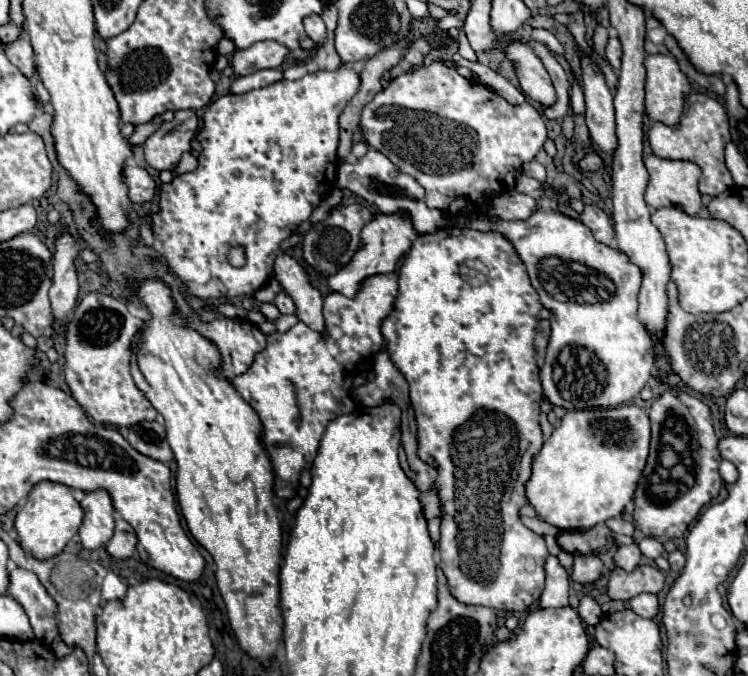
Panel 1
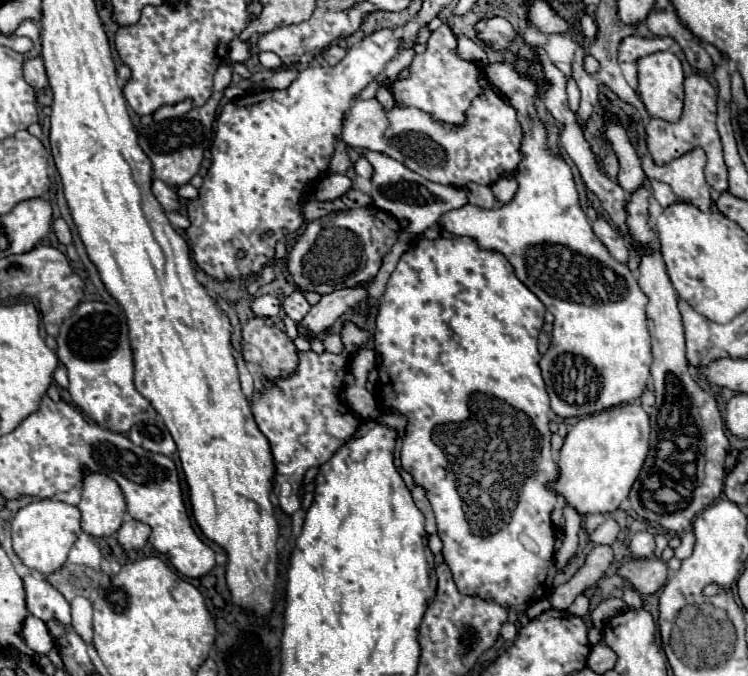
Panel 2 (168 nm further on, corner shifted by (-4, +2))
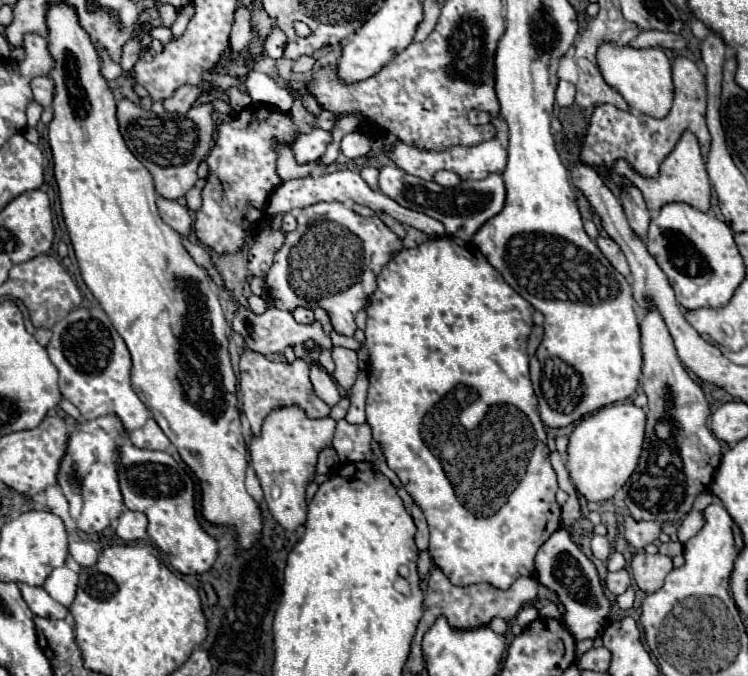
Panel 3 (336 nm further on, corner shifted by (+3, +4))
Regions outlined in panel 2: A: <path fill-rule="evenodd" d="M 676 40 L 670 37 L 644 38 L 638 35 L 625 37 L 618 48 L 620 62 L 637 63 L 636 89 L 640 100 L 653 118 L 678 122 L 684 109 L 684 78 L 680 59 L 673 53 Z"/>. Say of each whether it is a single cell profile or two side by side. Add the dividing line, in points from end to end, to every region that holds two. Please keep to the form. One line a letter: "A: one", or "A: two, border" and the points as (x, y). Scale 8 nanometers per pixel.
A: two, border (671, 50), (654, 51), (639, 57), (635, 61)

